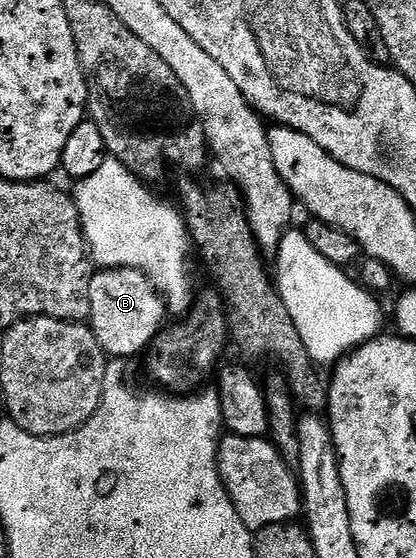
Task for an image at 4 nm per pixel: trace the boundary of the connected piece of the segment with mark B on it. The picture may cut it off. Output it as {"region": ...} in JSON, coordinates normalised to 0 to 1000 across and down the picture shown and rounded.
{"region":[[[238,480],[219,495],[212,581],[240,622],[267,642],[339,634],[380,602],[397,568],[404,568],[404,554],[387,523],[337,484]]]}

